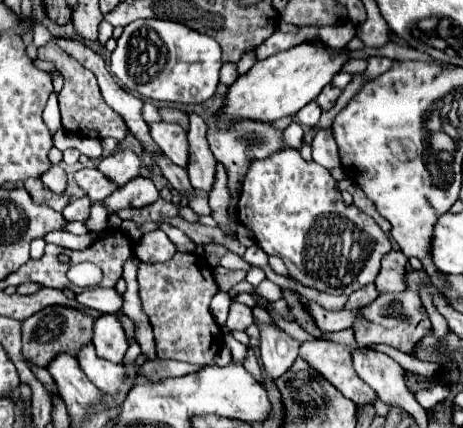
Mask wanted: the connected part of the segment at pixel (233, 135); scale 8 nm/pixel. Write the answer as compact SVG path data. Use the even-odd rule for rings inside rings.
M256 121L236 123L234 129L230 129L230 131L216 131L214 125L210 125L210 129L208 129L208 143L210 143L210 149L212 149L214 157L216 157L216 161L220 161L226 167L226 171L228 171L228 189L232 193L232 203L228 207L228 215L232 219L236 219L236 213L234 213L236 211L236 201L238 201L238 195L240 195L240 187L242 187L242 179L244 179L248 163L252 159L264 159L270 153L282 149L284 147L282 131L274 129L272 125L256 123Z

